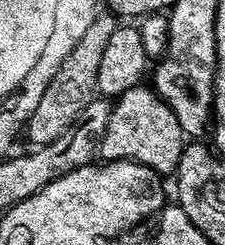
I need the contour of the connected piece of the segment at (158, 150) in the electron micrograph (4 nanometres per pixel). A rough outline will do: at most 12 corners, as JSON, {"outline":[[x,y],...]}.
{"outline":[[149,85],[111,105],[97,153],[177,171],[180,120]]}

